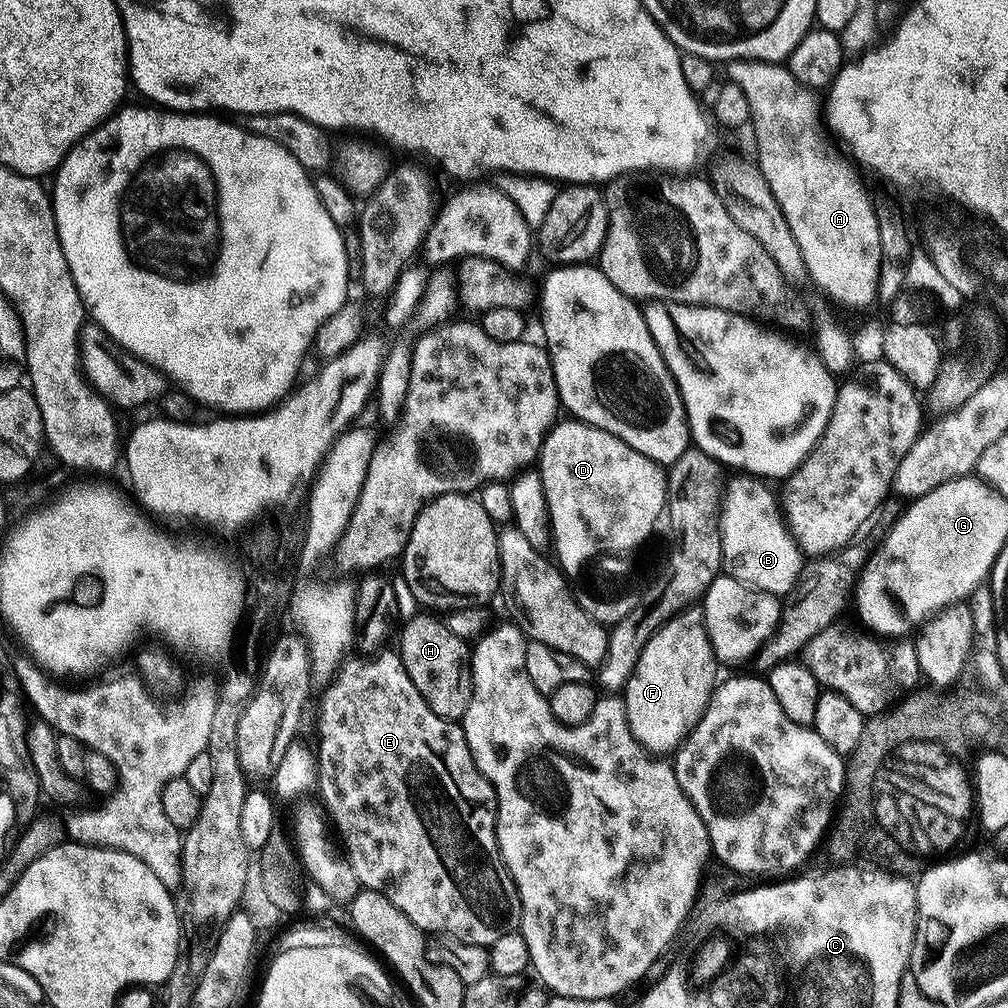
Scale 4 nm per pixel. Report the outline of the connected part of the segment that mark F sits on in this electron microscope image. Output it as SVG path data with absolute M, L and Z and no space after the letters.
M689 606L671 616L652 635L650 642L646 642L622 689L624 718L634 738L643 748L653 754L668 754L683 741L701 703L696 680L710 675L712 664L714 665L712 647L699 607Z

